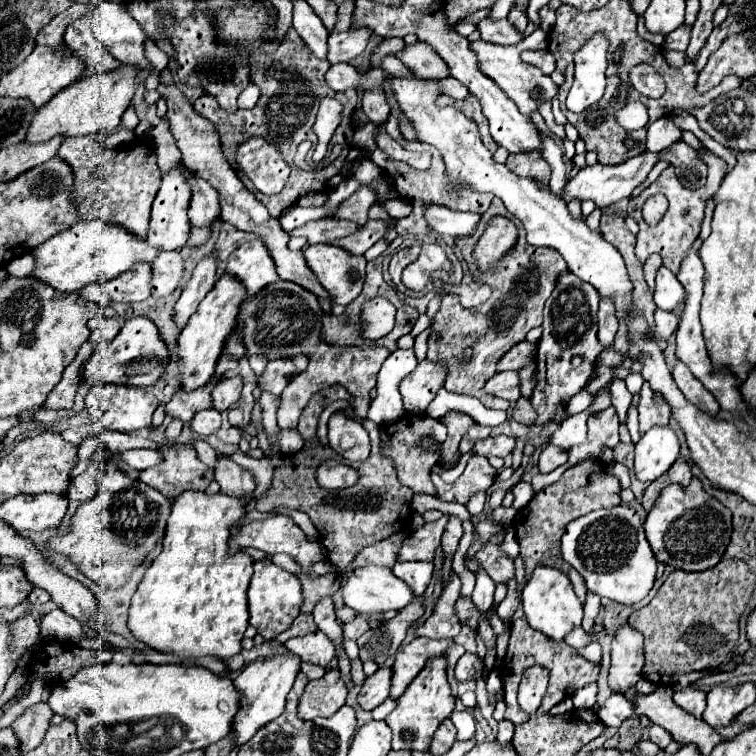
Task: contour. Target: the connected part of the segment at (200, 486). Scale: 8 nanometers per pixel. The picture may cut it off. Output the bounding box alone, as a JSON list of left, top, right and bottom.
[139,446,213,498]

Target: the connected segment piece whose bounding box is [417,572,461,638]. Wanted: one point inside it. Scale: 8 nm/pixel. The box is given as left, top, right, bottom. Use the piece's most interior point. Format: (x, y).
(443, 623)

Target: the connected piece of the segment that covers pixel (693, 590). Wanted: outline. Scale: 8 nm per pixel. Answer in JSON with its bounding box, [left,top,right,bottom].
[629,558,755,688]

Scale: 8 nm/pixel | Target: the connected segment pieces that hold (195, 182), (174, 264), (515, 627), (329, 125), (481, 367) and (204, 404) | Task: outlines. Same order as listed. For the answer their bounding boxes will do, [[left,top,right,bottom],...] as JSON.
[[187,174,219,226],[151,252,183,296],[499,616,599,724],[313,98,343,160],[427,230,567,410],[165,382,215,422]]

